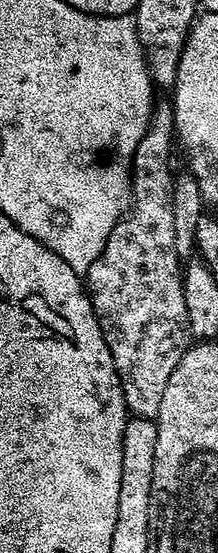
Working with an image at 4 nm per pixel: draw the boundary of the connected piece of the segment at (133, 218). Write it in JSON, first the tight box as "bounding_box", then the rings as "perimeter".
{"bounding_box":[84,103,190,420],"perimeter":[[[159,103],[151,115],[146,133],[142,135],[142,141],[134,151],[129,209],[112,234],[108,234],[108,242],[104,242],[100,258],[96,258],[96,262],[92,262],[90,269],[84,273],[86,295],[90,297],[90,305],[94,307],[104,342],[112,354],[127,413],[145,420],[157,417],[164,386],[168,386],[168,378],[172,370],[176,370],[176,362],[180,362],[186,353],[190,330],[182,289],[184,266],[176,254],[176,229],[172,218],[175,173],[170,172],[170,147],[173,149],[175,144],[174,109],[169,103]]]}

